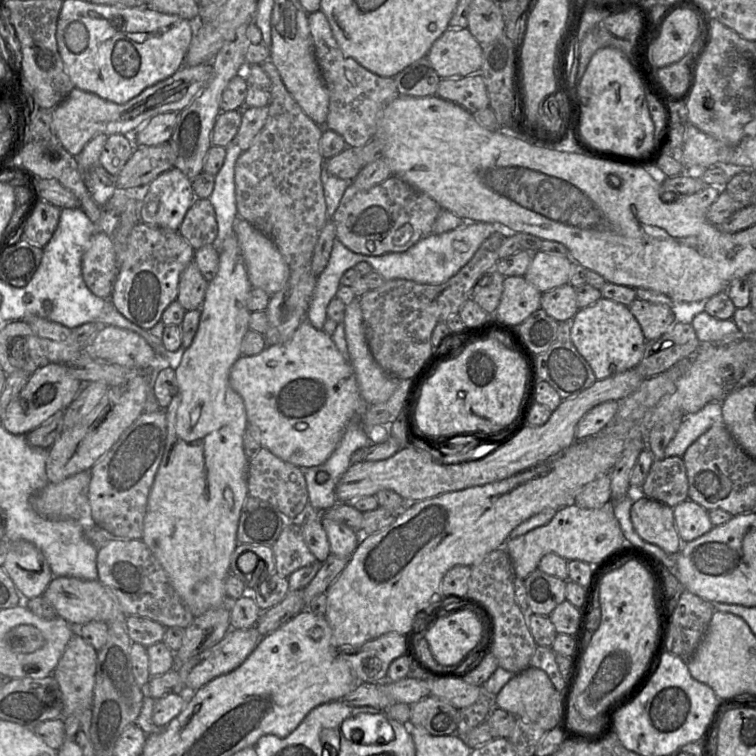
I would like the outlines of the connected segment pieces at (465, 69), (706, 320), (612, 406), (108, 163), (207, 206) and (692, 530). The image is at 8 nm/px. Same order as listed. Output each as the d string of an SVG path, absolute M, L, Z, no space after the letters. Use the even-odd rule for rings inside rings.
M448 28L426 57L441 79L462 79L480 72L483 48L468 28Z
M705 311L694 314L691 324L701 344L722 343L740 334L732 319L718 319Z
M610 400L589 410L579 421L575 430L575 440L585 440L601 432L615 417L619 402Z
M113 134L108 139L100 155L100 164L111 175L117 176L135 150L131 135Z
M195 199L178 232L194 250L211 245L215 241L218 224L214 207L209 199Z
M687 499L673 507L676 528L683 543L706 534L713 528L709 511Z

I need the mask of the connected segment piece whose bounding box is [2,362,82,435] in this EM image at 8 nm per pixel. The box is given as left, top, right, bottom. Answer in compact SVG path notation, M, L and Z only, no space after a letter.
M50 362L30 376L26 386L8 405L3 415L2 425L11 434L26 435L57 412L64 411L81 388L82 382L72 377L64 365Z

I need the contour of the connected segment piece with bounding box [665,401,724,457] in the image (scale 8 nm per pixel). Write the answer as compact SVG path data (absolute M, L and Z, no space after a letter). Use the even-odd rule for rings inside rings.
M712 401L698 412L685 415L665 449L665 457L682 457L688 447L713 425L724 425L721 401Z

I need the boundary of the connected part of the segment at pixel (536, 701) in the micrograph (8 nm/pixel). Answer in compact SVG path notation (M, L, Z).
M528 667L514 674L495 697L495 706L520 716L525 722L536 722L545 716L549 699L556 691L541 669Z

